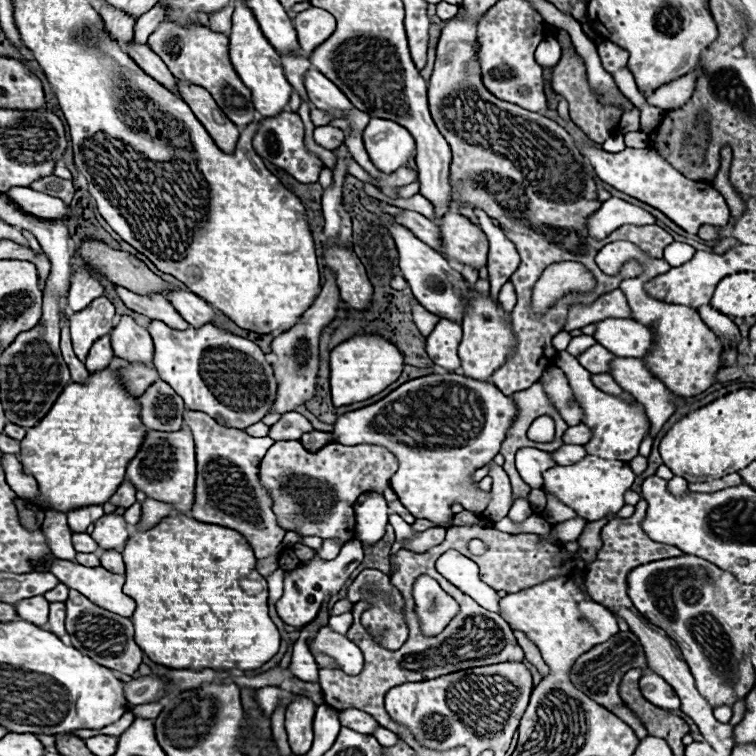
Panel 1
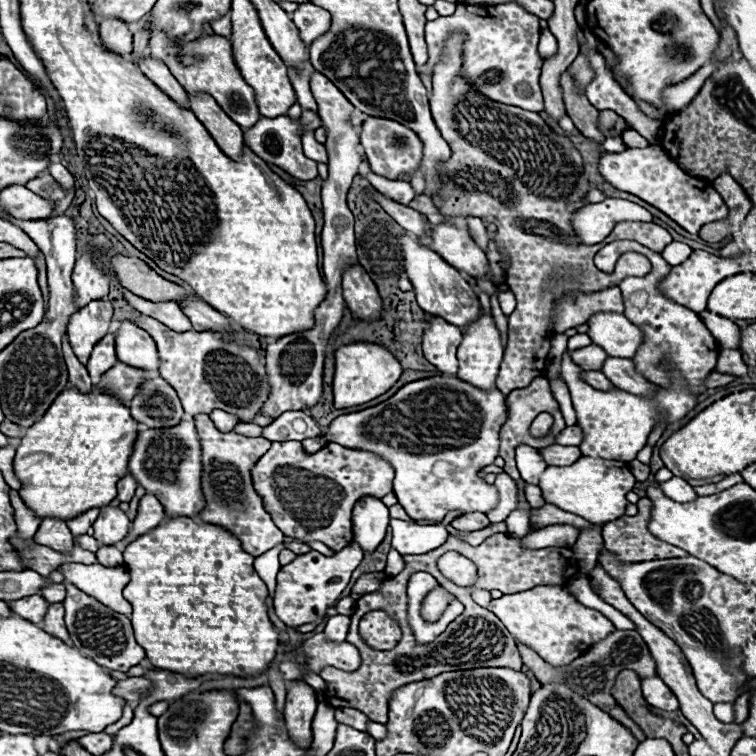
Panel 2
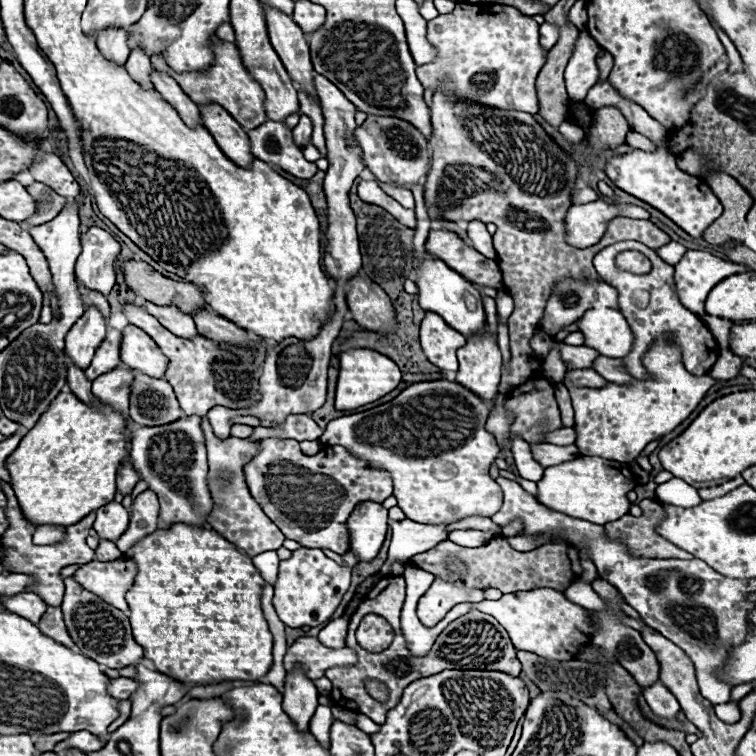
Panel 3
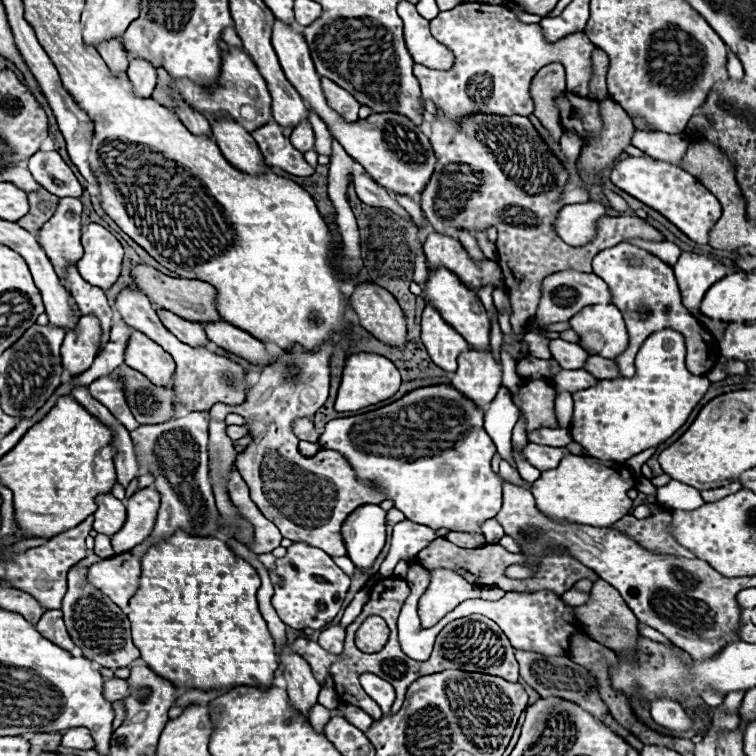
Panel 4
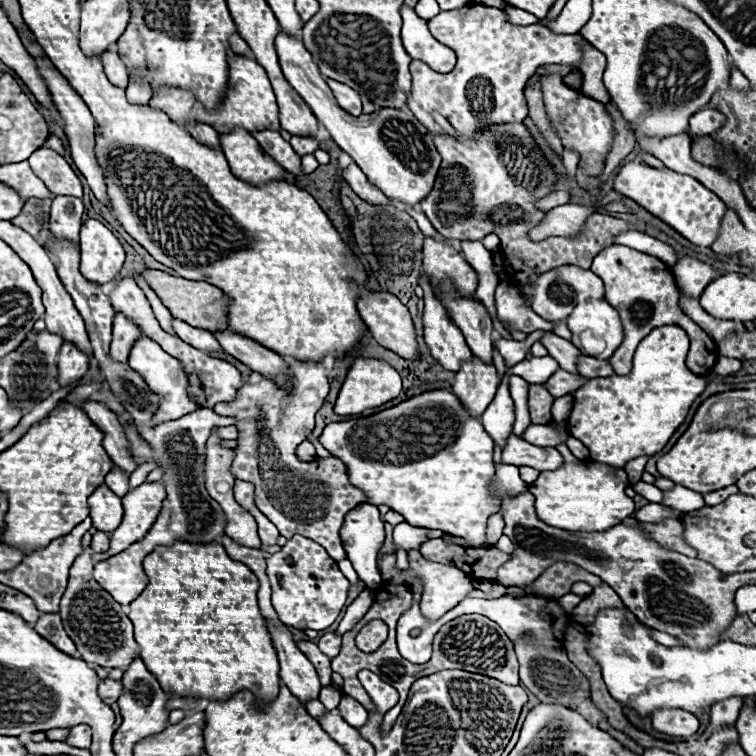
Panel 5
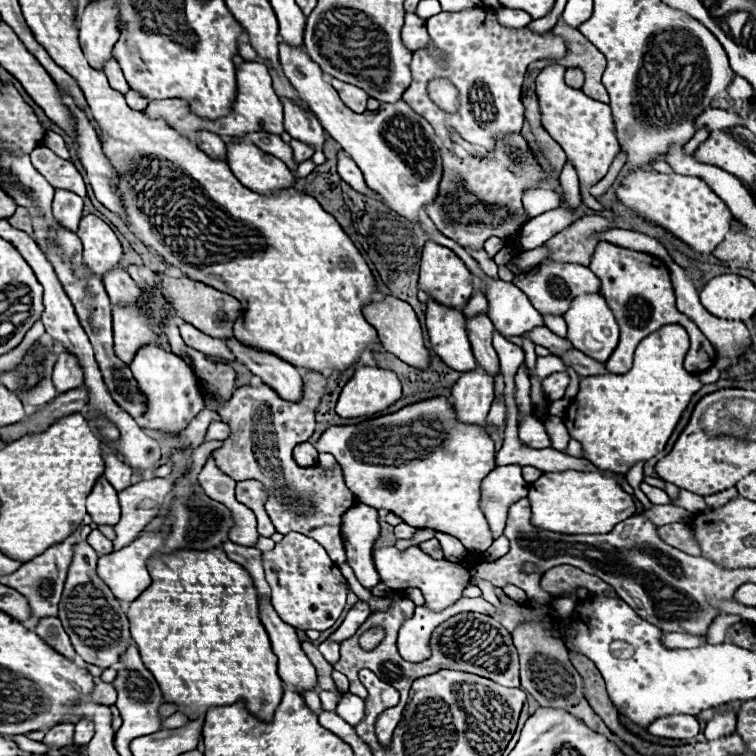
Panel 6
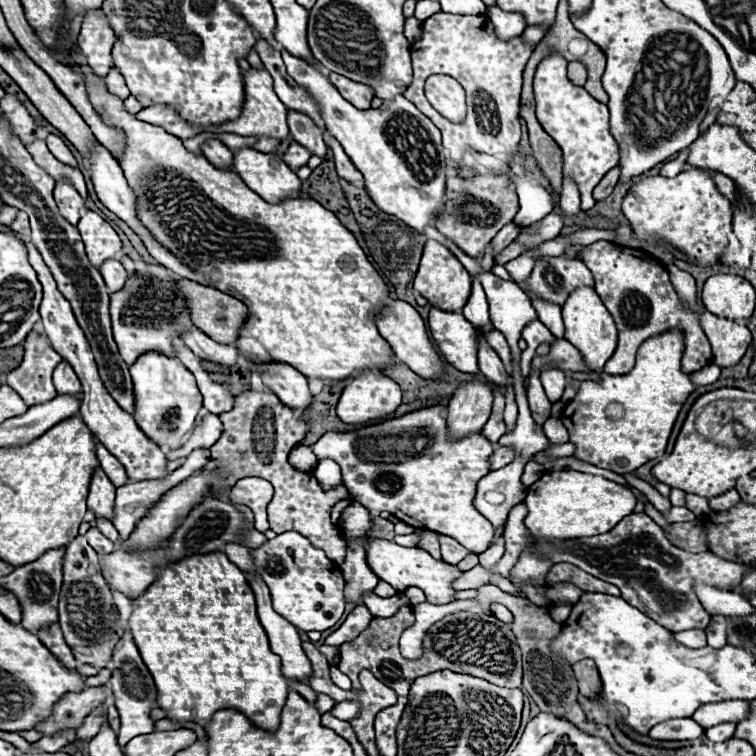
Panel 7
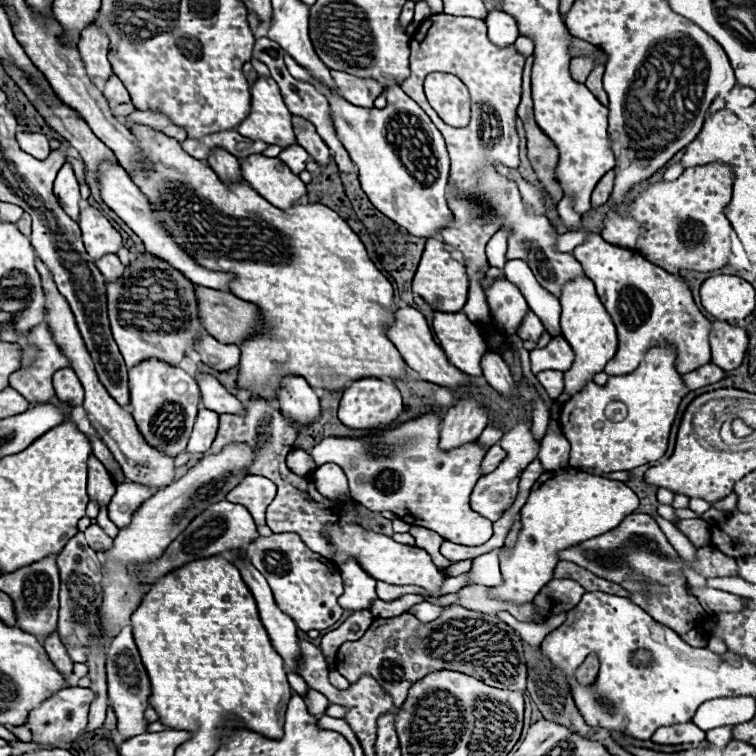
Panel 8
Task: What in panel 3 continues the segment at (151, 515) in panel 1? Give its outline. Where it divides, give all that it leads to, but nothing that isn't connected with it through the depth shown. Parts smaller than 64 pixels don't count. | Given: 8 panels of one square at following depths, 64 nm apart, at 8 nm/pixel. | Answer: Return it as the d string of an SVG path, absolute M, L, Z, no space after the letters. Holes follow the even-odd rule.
M146 490L136 496L132 504L132 518L128 530L116 540L116 546L120 552L126 552L130 546L134 546L138 540L144 536L152 534L158 528L158 516L160 516L160 506L158 498L154 492Z

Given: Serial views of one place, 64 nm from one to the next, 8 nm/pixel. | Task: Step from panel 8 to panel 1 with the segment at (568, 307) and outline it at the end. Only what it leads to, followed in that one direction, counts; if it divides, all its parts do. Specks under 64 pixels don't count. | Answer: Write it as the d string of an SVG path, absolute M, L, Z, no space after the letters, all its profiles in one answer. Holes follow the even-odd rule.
M608 318L596 322L594 338L616 356L642 358L654 346L652 330L628 318Z

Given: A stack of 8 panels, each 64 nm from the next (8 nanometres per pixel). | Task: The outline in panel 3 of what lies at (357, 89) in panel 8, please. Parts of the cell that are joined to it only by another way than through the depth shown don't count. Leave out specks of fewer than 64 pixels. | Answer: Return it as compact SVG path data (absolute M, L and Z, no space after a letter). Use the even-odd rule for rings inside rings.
M316 74L314 78L314 88L322 104L322 116L324 116L324 134L326 134L326 158L328 158L328 172L324 178L324 194L326 194L326 204L328 204L328 224L324 230L324 268L332 282L346 282L354 272L358 274L362 262L360 262L360 250L358 250L358 234L356 234L356 216L348 204L348 190L354 182L354 178L362 170L362 160L360 160L360 148L350 136L356 128L354 124L354 114L356 106L324 76Z

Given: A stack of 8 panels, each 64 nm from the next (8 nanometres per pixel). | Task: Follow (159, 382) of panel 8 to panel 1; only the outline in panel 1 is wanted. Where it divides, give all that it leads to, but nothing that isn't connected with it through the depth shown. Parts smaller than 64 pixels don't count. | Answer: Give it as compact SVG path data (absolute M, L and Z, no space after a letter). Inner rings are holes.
M120 316L120 322L110 332L112 336L112 350L114 356L120 356L128 362L142 362L152 364L154 356L154 344L148 334L148 330L132 316Z

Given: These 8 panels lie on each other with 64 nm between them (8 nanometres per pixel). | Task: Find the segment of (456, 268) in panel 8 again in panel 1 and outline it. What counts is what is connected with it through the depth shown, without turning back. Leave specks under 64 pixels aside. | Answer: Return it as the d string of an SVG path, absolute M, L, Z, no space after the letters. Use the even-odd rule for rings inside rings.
M450 210L440 224L444 254L462 264L472 264L474 268L486 266L488 238L478 224L472 224L466 216Z

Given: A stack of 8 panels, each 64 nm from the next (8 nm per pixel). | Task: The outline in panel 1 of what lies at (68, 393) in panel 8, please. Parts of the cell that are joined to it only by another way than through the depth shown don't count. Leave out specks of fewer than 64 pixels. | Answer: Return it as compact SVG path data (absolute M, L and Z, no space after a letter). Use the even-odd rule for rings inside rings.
M104 296L100 300L92 300L88 308L84 308L82 312L76 312L70 318L72 346L80 362L86 360L88 350L100 336L110 334L110 330L114 328L112 320L114 320L114 306Z

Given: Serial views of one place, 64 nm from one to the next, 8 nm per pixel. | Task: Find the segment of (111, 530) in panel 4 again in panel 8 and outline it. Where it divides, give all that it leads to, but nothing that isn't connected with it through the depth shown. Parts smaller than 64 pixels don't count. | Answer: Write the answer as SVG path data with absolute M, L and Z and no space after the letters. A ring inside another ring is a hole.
M88 458L88 496L98 504L98 508L104 508L108 500L112 500L116 492L116 484L106 472L106 468L94 458Z

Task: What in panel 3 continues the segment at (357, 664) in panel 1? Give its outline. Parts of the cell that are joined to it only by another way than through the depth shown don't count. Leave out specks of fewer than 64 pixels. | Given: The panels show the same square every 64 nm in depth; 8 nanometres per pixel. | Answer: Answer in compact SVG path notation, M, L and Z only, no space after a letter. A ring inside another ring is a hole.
M304 636L298 638L294 642L294 646L288 648L286 656L284 656L284 666L290 670L296 664L300 664L300 668L304 668L304 674L312 680L324 676L324 672L332 666L350 666L356 664L356 654L354 650L348 647L344 648L326 648L324 644L320 644L320 640L316 636Z

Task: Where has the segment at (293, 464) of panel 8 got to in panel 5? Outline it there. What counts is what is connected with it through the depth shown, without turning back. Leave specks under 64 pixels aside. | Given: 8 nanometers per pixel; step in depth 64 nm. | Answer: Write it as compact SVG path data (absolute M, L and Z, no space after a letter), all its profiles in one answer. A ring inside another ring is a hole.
M304 440L304 442L296 448L296 454L300 456L300 460L310 462L310 460L314 460L314 458L316 458L316 448L314 448L308 440Z

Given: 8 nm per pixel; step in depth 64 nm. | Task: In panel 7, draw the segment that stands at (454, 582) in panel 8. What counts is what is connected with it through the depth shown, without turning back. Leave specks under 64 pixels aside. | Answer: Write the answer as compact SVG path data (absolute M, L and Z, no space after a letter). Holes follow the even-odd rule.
M480 564L478 566L474 566L472 570L468 570L462 578L458 578L456 580L456 590L466 590L466 588L478 588L478 586L482 586L482 584L488 584L492 580L492 572L490 570L486 570L486 568L482 568Z

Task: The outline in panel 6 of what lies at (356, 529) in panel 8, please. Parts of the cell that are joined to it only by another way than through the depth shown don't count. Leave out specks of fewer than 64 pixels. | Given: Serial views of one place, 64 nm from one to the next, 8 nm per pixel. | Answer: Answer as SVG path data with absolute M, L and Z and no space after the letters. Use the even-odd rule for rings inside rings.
M394 546L374 548L374 564L376 564L376 570L378 570L382 582L388 588L392 588L392 590L406 590L410 586L420 588L424 594L426 606L432 608L434 612L440 612L440 610L452 606L454 602L458 602L470 580L470 572L466 568L462 568L460 564L454 564L448 560L434 560L428 554L424 554L418 546L410 546L404 552L396 550Z

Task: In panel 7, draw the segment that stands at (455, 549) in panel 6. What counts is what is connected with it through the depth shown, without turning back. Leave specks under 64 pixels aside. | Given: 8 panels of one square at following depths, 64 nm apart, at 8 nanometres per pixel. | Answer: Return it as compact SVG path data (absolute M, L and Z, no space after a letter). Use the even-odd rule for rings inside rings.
M440 534L440 546L442 546L442 558L450 564L458 564L462 558L466 558L470 554L470 550L466 550L462 544L458 544L454 538Z

